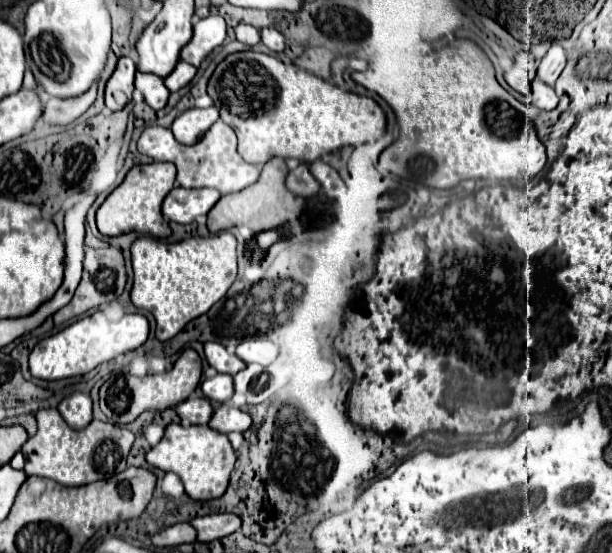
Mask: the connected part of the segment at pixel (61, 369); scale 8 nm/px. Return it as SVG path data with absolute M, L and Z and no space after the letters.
M97 311L89 317L71 323L63 331L41 339L29 353L29 369L33 377L45 381L85 375L97 365L107 363L121 353L141 347L147 341L147 335L149 335L149 323L139 313L125 315L119 321L109 321L101 311Z

